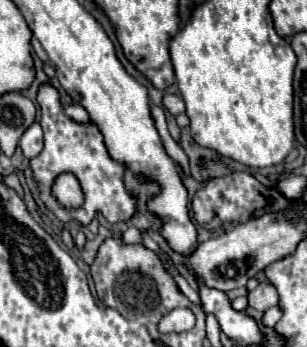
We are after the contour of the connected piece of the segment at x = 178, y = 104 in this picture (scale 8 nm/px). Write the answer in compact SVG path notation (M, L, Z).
M166 94L164 96L164 106L168 108L168 112L170 114L180 114L180 112L184 112L184 100L180 98L180 96L174 96L174 94Z

